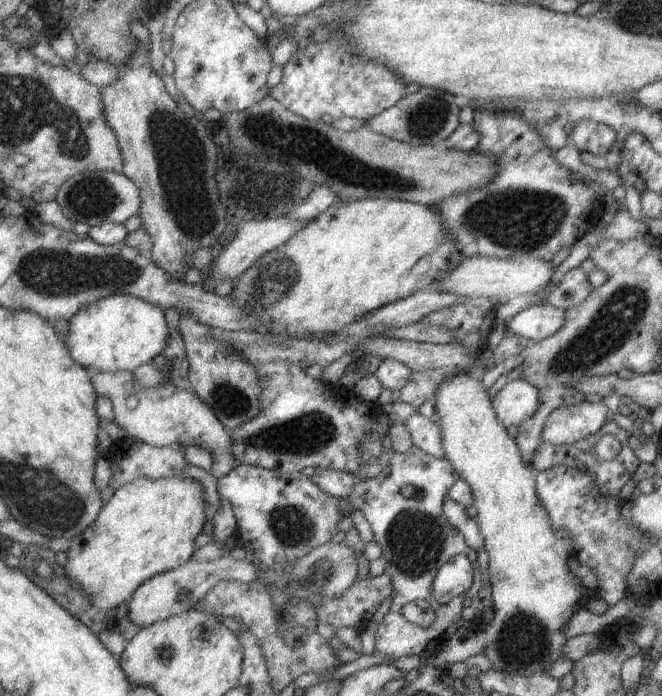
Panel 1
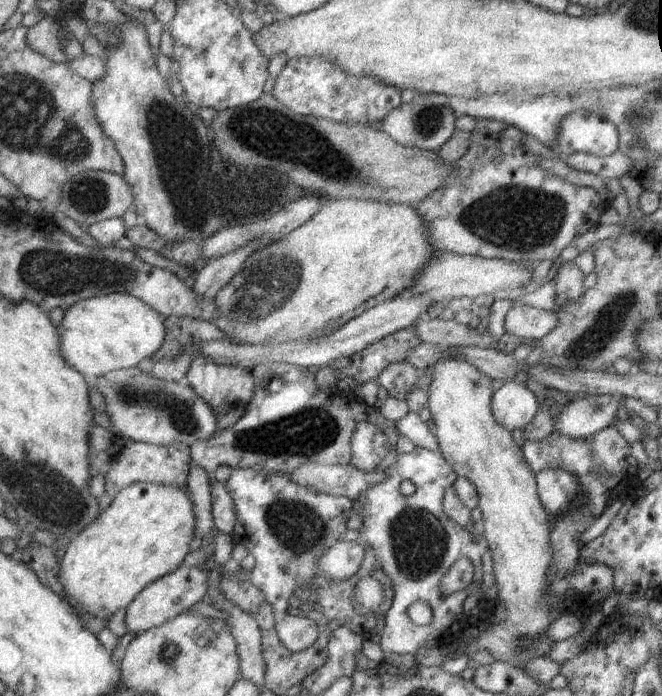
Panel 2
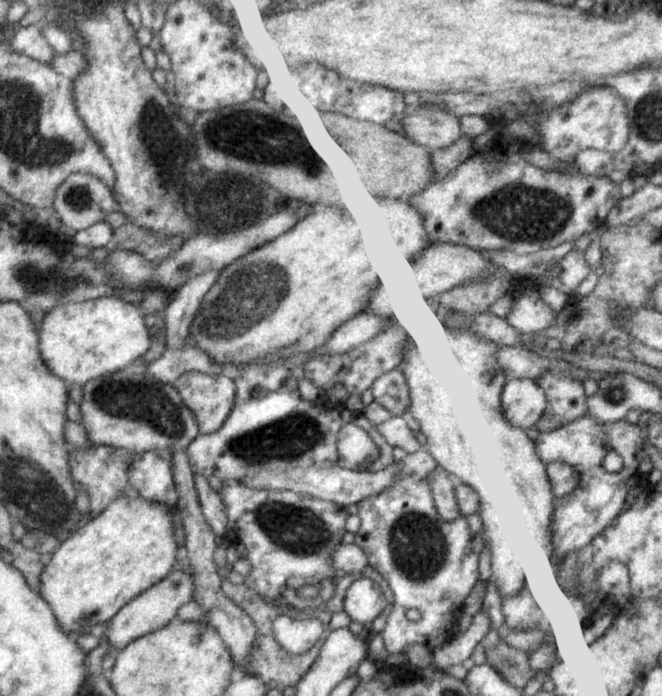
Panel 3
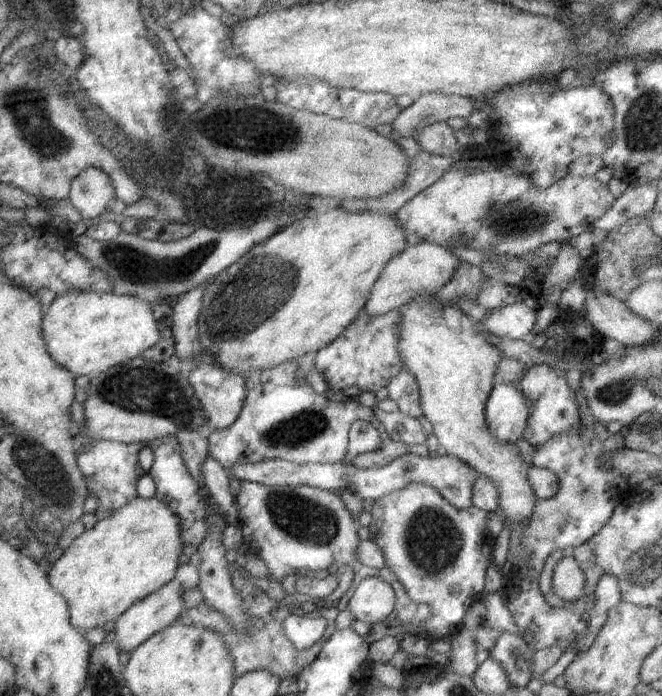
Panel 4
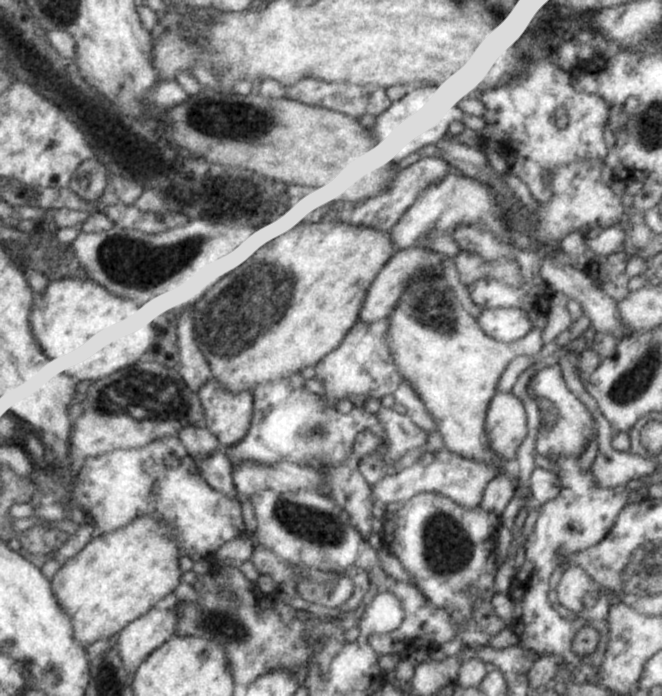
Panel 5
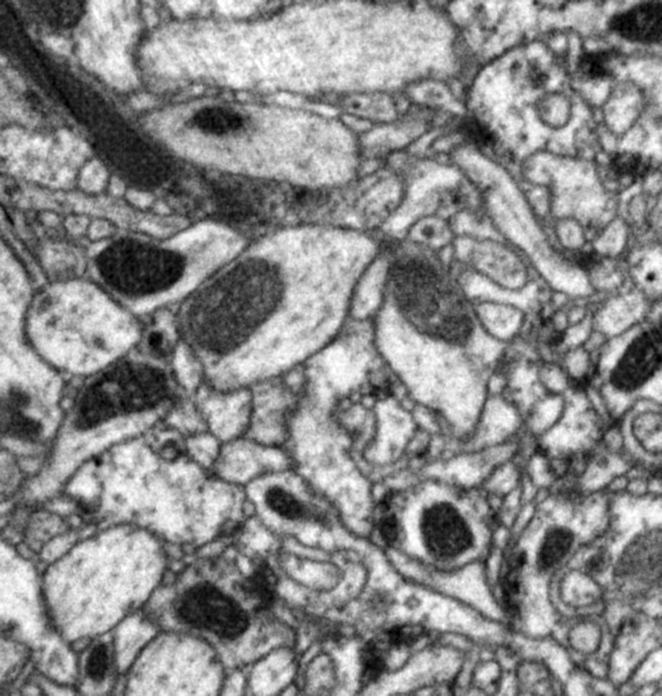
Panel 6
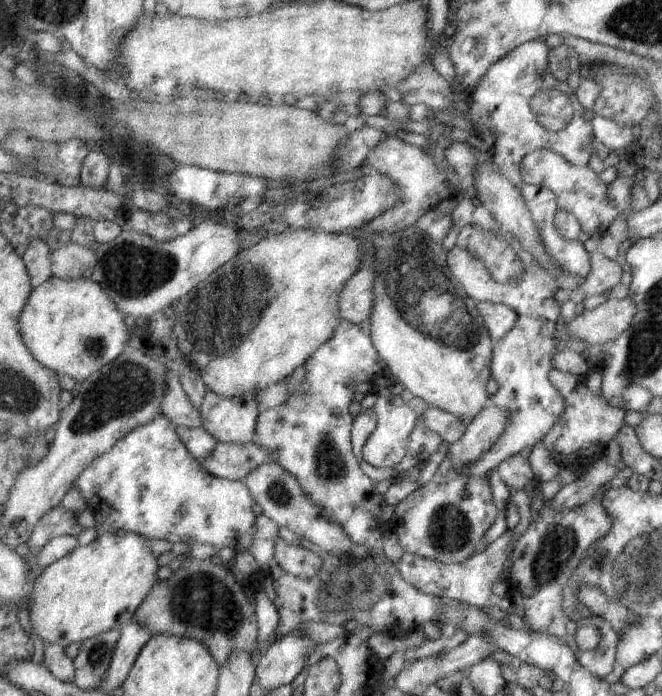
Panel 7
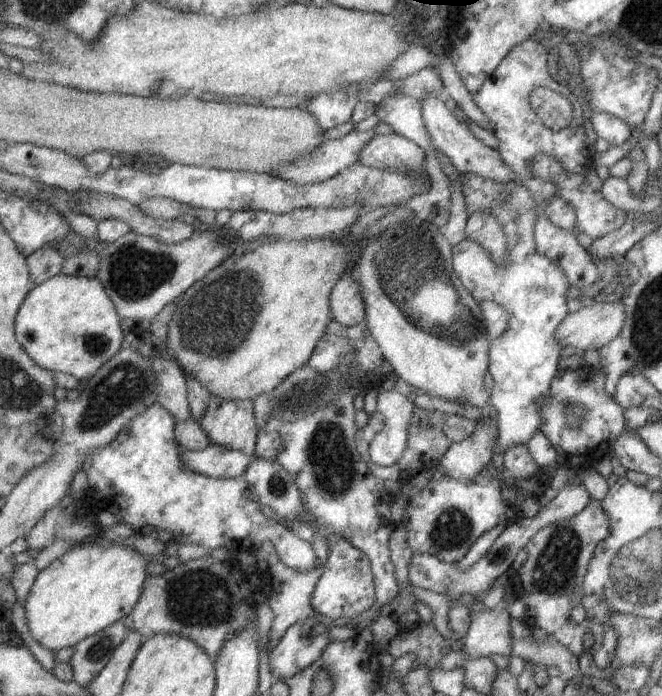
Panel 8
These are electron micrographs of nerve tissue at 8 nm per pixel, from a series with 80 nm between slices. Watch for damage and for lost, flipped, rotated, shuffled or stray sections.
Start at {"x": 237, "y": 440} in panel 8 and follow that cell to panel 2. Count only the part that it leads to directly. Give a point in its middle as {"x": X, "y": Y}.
{"x": 228, "y": 391}

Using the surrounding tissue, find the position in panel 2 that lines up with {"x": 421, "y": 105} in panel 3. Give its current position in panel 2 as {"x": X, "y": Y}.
{"x": 415, "y": 108}

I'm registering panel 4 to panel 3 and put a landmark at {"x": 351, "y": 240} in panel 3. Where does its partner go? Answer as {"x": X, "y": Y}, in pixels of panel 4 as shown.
{"x": 363, "y": 234}

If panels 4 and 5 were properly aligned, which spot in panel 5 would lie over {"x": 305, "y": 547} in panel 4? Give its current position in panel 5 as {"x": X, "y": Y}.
{"x": 313, "y": 557}

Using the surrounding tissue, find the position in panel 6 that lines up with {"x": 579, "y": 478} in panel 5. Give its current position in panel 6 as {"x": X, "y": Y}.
{"x": 574, "y": 472}

